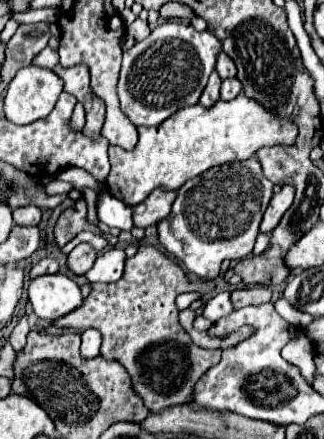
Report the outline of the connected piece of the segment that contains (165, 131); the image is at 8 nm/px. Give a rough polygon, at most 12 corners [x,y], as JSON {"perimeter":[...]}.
{"perimeter":[[239,94],[109,146],[109,194],[135,206],[217,164],[293,144],[295,124]]}

